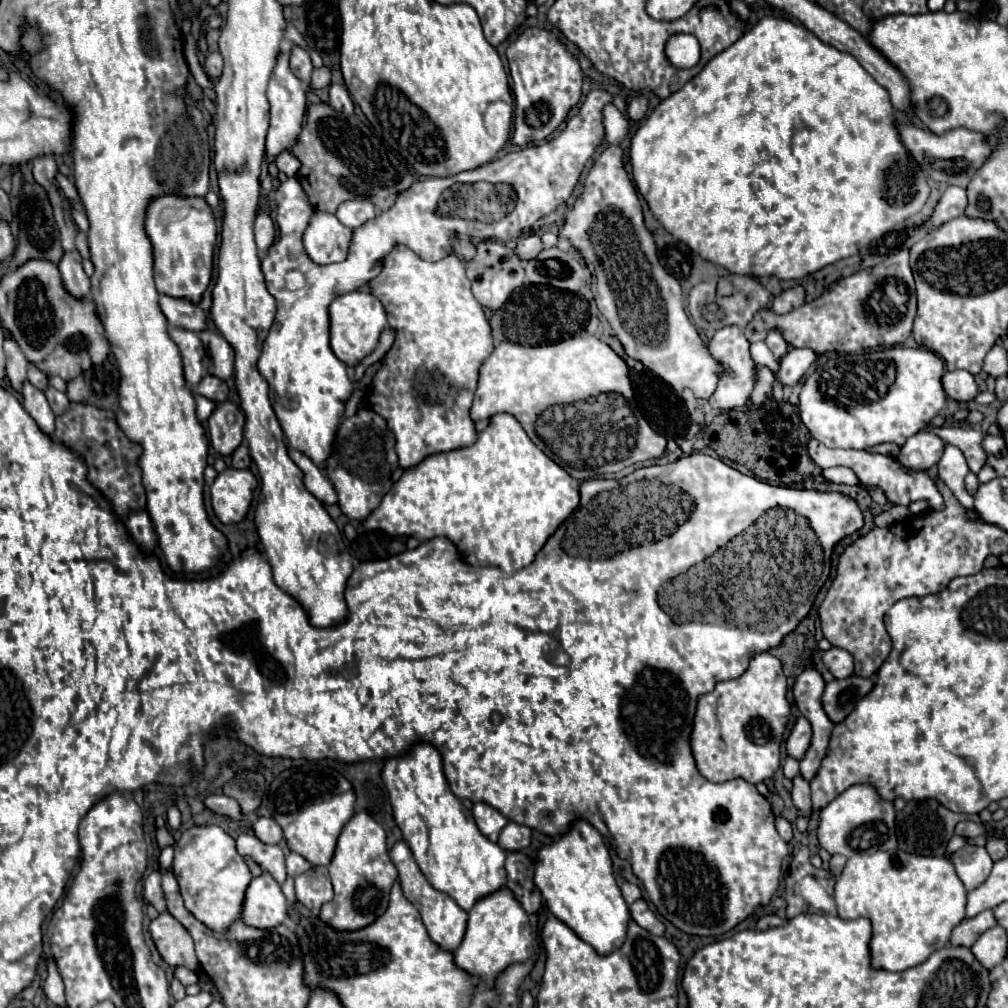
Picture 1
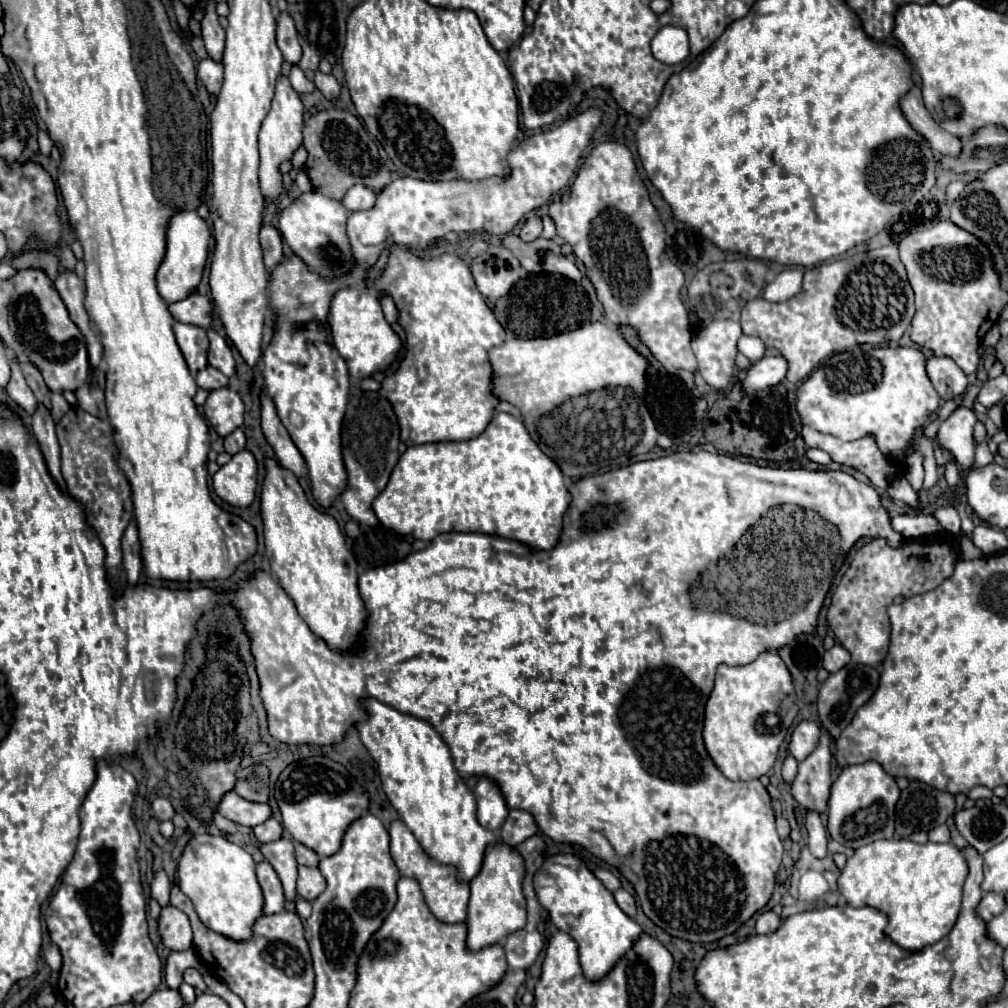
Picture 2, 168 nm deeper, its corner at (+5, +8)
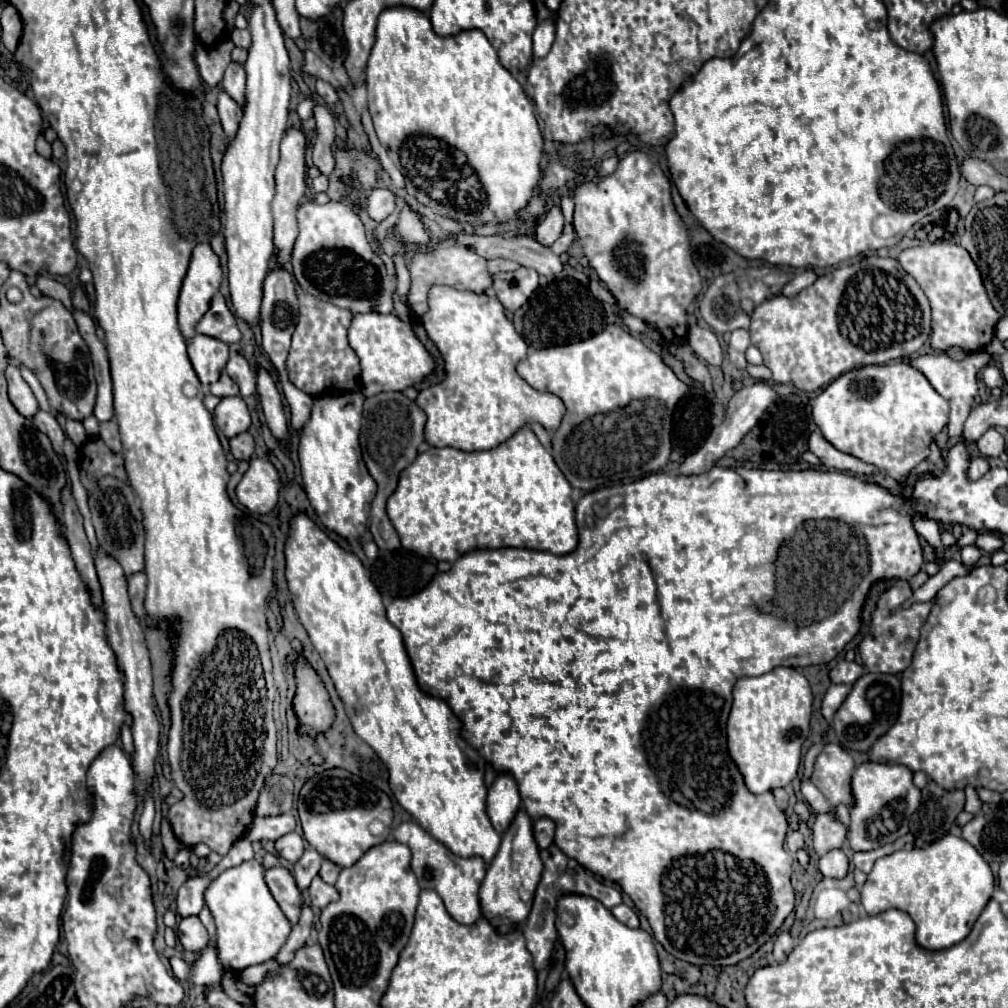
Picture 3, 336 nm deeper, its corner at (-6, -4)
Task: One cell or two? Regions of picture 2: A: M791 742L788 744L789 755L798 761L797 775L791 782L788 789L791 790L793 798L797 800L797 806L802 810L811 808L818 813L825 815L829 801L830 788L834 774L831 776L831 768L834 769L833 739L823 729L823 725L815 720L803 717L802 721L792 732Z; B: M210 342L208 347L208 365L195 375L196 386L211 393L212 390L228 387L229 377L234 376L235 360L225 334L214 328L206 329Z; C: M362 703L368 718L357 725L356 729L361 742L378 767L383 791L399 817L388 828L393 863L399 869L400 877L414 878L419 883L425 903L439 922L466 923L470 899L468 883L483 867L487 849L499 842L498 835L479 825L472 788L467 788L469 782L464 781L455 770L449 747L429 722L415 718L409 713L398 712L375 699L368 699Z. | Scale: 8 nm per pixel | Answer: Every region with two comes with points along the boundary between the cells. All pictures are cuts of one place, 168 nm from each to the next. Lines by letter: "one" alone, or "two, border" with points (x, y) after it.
A: two, border (819, 722), (817, 725), (820, 733), (816, 745), (798, 762)
B: two, border (208, 365), (216, 367), (228, 377)
C: two, border (400, 818), (428, 855), (438, 863), (449, 865), (454, 870), (456, 878), (467, 883)

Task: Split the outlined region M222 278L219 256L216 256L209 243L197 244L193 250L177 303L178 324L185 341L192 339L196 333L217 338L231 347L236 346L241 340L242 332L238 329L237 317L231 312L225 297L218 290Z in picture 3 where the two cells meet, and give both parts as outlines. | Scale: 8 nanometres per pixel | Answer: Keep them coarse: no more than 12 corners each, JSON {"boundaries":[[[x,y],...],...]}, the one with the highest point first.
{"boundaries":[[[209,243],[193,250],[177,303],[185,341],[196,335],[222,278]],[[220,291],[196,331],[234,347],[241,340],[235,313]]]}

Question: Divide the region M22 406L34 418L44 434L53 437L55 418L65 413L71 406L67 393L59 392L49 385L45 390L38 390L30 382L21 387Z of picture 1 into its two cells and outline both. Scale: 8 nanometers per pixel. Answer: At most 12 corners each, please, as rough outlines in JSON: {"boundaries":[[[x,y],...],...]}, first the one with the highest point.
{"boundaries":[[[28,381],[21,404],[44,434],[53,437],[54,415],[44,391]],[[51,385],[43,391],[54,415],[61,416],[71,406],[67,393]]]}

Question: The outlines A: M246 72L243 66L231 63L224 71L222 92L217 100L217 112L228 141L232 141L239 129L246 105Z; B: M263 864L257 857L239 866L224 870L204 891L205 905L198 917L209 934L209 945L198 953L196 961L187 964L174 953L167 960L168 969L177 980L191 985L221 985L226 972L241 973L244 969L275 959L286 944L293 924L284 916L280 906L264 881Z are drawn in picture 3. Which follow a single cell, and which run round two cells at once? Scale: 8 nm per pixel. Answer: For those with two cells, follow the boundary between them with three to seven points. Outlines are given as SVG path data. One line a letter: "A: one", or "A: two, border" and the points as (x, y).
A: two, border (222, 91), (232, 99), (242, 109)
B: two, border (204, 905), (208, 908), (214, 920), (217, 960), (226, 971)

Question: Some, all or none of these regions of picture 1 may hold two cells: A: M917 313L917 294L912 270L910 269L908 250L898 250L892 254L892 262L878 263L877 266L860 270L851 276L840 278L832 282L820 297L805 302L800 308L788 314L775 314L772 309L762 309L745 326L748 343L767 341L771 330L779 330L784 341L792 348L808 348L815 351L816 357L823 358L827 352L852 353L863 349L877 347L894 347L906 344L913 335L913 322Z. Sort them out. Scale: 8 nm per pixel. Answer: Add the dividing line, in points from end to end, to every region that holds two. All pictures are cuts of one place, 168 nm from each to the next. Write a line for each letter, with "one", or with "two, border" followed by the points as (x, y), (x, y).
A: one

